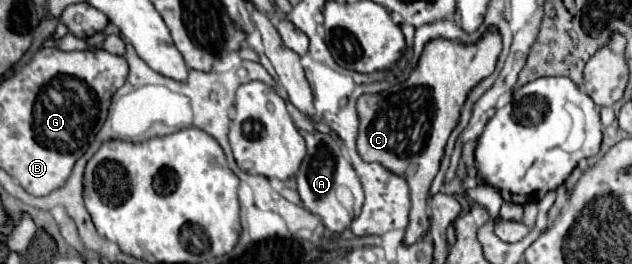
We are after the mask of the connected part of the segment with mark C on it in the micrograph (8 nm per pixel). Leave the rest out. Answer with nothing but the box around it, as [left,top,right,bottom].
[356,27,502,245]

